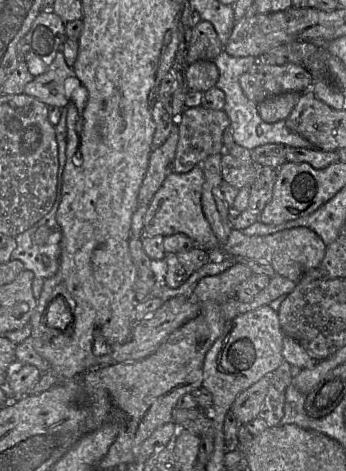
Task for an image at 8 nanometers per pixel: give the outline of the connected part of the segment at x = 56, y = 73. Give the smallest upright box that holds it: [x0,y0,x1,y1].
[23,47,75,108]

